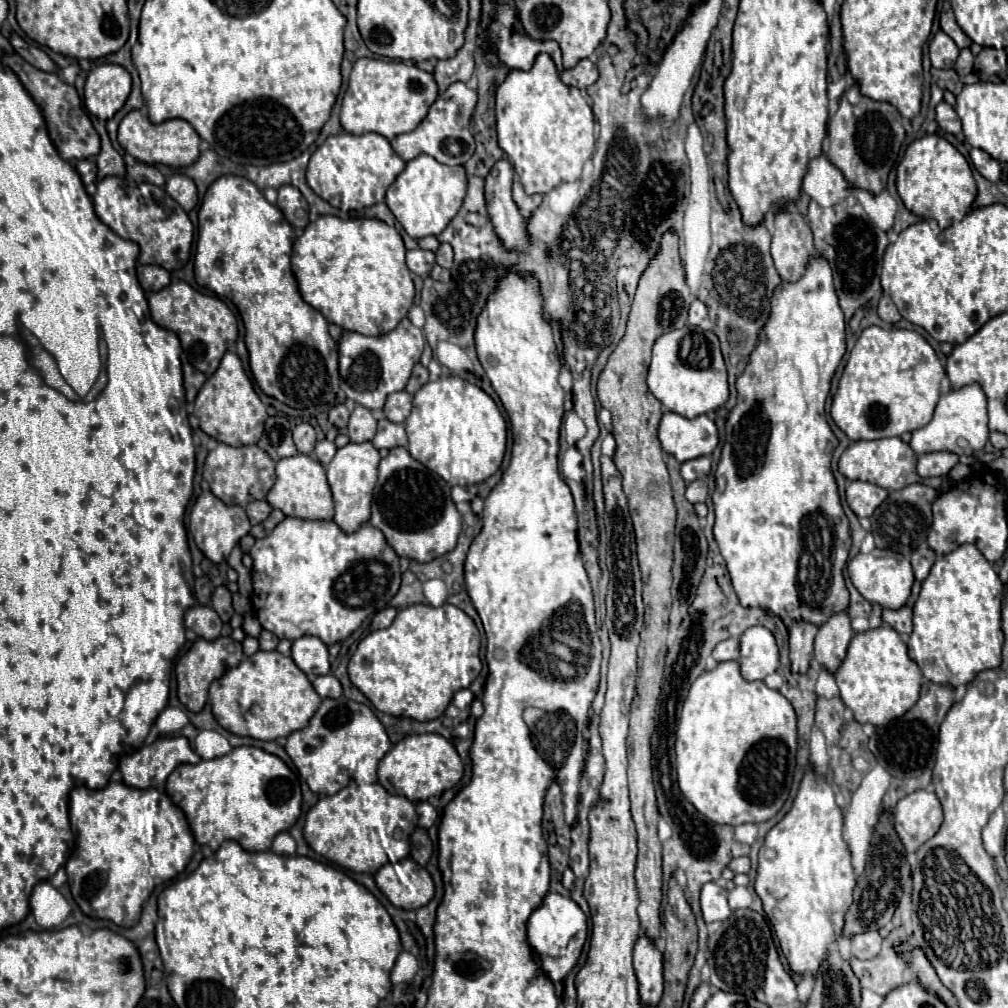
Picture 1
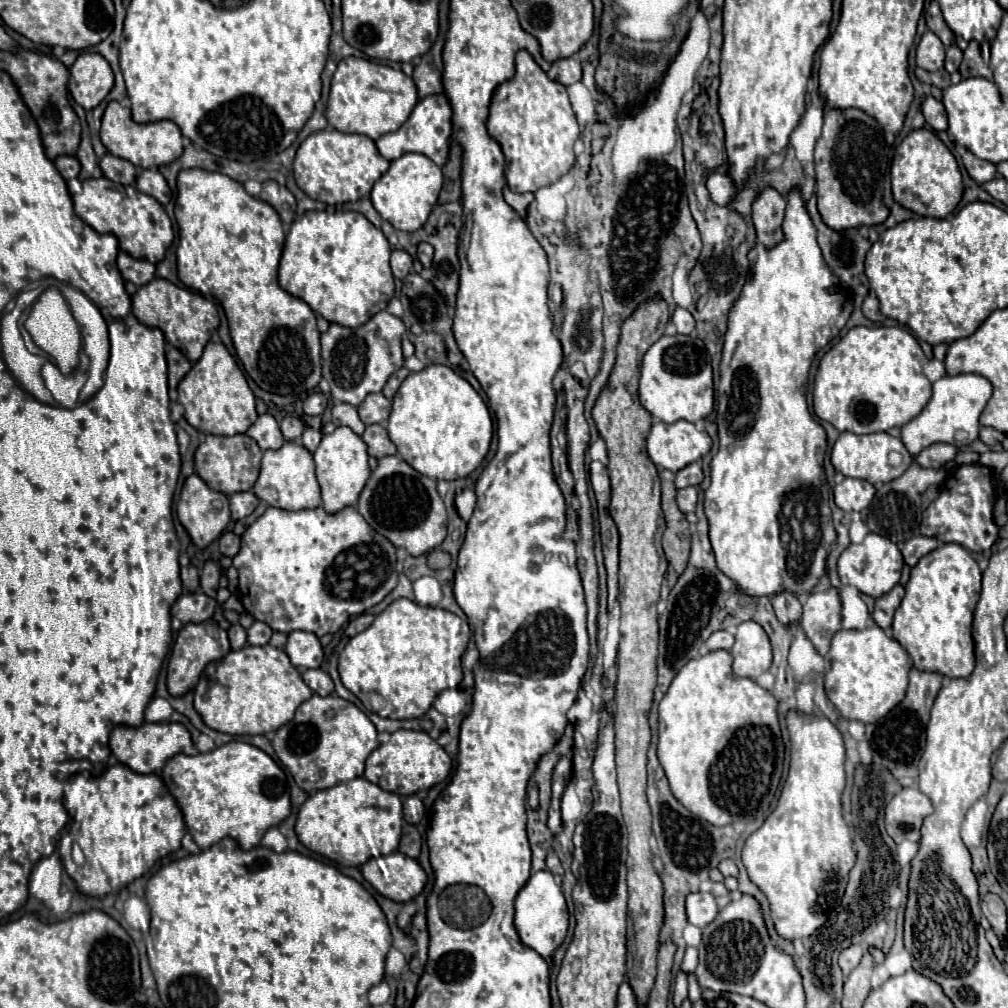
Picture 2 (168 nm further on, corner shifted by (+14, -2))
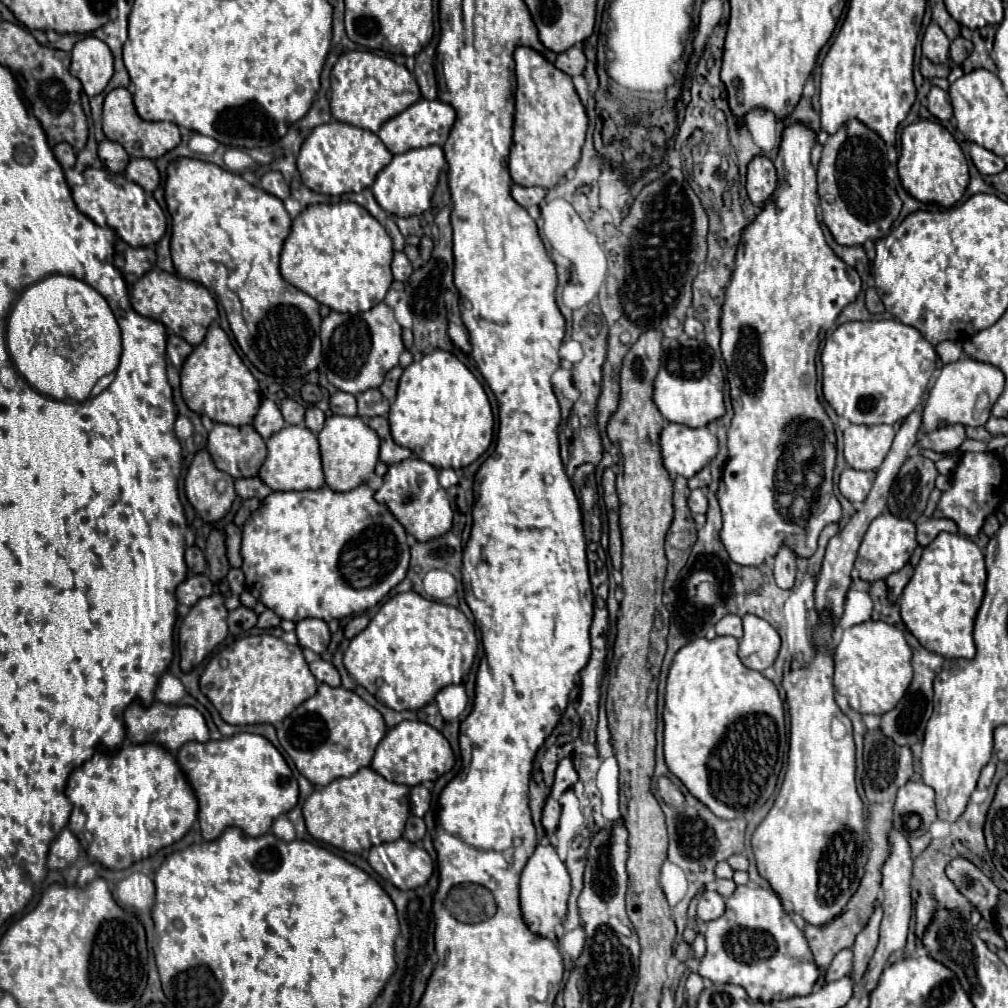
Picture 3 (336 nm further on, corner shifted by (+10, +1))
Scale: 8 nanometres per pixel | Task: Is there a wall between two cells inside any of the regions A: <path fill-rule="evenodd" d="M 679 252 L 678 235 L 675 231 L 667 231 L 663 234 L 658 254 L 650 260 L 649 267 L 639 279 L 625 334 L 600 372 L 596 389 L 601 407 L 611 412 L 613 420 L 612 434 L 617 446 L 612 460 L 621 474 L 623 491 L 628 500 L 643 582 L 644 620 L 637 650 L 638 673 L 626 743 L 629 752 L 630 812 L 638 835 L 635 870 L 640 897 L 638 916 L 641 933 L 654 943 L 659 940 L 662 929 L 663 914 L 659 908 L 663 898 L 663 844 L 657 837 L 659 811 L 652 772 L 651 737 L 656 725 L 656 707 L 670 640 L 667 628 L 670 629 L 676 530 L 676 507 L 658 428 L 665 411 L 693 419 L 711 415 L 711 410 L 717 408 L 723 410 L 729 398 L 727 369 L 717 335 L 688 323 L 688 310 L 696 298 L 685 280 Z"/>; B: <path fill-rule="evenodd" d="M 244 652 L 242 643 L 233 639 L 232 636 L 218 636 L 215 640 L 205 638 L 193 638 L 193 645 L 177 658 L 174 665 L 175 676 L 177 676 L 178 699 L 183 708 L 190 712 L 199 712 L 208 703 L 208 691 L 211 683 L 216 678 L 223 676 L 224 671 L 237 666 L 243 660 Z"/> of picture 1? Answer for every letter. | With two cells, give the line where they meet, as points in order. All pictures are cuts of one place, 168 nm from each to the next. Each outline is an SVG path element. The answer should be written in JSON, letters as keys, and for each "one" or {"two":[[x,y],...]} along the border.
{"A":{"two":[[688,323],[663,333],[654,342],[651,349],[646,386],[665,410]]},"B":"one"}

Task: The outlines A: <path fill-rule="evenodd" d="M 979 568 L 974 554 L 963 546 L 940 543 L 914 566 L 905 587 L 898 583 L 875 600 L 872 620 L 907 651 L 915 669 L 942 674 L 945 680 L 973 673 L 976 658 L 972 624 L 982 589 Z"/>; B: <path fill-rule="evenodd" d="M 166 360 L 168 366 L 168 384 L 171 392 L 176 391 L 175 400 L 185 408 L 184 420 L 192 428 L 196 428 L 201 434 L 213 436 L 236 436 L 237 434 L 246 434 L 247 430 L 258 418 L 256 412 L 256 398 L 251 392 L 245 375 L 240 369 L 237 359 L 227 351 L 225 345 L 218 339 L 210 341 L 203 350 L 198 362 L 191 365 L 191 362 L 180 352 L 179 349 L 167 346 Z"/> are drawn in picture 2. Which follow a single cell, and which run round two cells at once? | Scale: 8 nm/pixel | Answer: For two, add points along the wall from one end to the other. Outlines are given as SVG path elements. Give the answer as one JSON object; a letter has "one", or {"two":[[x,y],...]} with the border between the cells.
{"A":{"two":[[904,587],[903,597],[894,611],[889,631]]},"B":{"two":[[192,365],[178,382],[176,390]]}}

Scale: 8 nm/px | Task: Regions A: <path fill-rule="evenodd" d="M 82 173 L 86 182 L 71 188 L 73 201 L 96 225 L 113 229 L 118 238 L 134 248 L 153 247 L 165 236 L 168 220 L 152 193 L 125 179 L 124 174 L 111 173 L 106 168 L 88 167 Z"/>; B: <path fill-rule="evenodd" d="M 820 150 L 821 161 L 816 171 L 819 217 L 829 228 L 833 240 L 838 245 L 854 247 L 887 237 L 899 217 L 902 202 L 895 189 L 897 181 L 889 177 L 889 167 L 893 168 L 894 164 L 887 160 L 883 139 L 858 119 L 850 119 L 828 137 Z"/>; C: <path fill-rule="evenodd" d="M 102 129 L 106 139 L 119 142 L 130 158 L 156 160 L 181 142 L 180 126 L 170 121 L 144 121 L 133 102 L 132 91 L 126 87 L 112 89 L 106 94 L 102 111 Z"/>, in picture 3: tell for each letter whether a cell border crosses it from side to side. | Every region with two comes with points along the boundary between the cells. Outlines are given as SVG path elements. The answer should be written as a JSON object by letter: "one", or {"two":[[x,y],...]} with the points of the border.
{"A":"one","B":"one","C":"one"}

